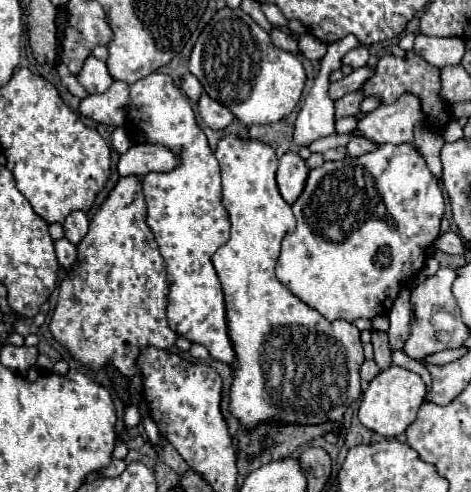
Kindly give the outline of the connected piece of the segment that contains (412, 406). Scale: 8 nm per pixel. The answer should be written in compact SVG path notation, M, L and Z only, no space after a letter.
M391 365L389 369L381 371L369 383L369 389L363 393L363 401L359 407L359 421L367 429L371 429L387 439L399 437L415 421L417 411L419 411L421 403L425 401L425 395L427 395L427 385L423 383L423 379L417 373Z

